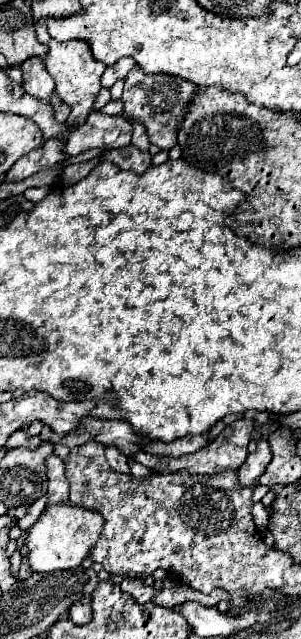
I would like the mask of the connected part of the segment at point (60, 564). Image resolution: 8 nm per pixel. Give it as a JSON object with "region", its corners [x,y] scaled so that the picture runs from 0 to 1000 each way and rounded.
{"region":[[[163,789],[130,814],[90,829],[83,851],[96,858],[96,883],[110,895],[176,895],[176,892],[243,892],[296,870],[296,861],[329,845],[342,829],[342,808],[316,798],[289,798],[236,789]]]}

